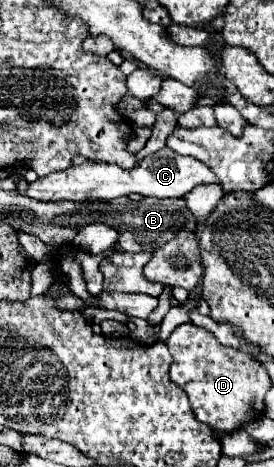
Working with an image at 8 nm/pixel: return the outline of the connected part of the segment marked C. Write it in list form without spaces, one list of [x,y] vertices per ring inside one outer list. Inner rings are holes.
[[[162,148],[160,152],[146,156],[140,162],[140,166],[134,168],[132,172],[124,172],[122,168],[106,162],[84,162],[80,166],[70,166],[64,172],[54,172],[38,178],[36,182],[30,182],[26,196],[40,202],[88,200],[88,198],[112,200],[112,198],[130,196],[130,194],[142,194],[142,196],[154,196],[154,198],[182,198],[194,186],[200,186],[200,184],[220,184],[220,180],[200,160],[178,156],[176,152],[170,152],[170,148]]]

